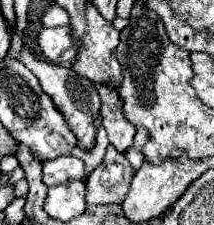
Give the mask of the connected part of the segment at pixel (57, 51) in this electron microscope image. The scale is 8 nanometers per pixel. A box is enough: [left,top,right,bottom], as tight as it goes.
[37,26,77,64]

